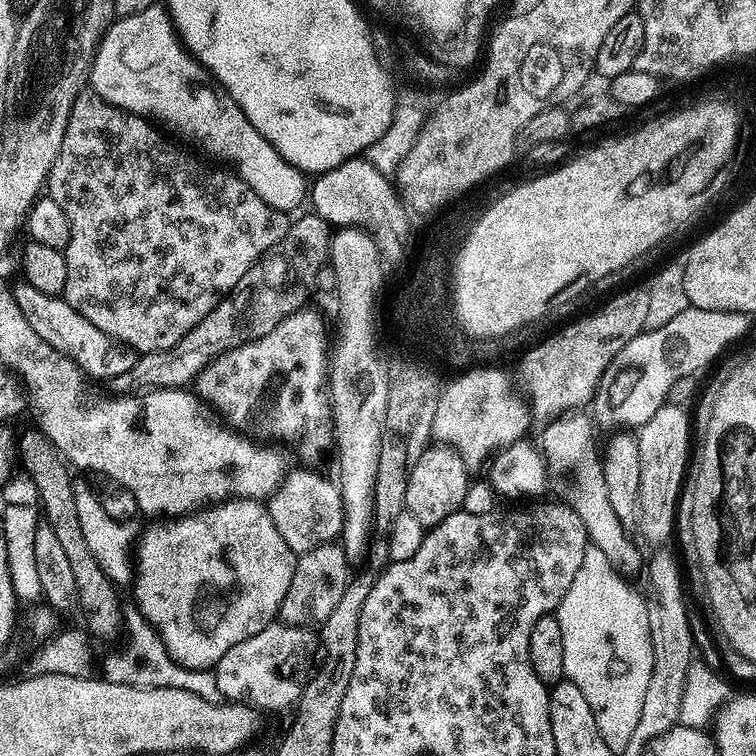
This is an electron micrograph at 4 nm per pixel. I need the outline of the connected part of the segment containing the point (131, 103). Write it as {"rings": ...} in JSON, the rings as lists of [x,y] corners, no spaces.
{"rings":[[[155,2],[141,13],[121,15],[108,24],[92,60],[90,84],[106,102],[133,112],[136,116],[143,116],[145,120],[167,130],[173,137],[181,136],[189,140],[194,147],[205,152],[205,157],[213,156],[208,158],[241,176],[246,186],[250,186],[250,190],[254,190],[254,194],[258,194],[258,198],[262,198],[262,202],[269,204],[274,211],[292,214],[300,203],[304,204],[309,199],[309,177],[299,168],[290,166],[290,162],[286,162],[286,158],[282,158],[282,154],[278,154],[278,150],[274,150],[274,146],[270,146],[270,142],[266,142],[266,138],[254,130],[250,118],[242,114],[238,102],[230,98],[228,91],[216,83],[215,76],[206,71],[185,48],[172,16],[163,3]]]}

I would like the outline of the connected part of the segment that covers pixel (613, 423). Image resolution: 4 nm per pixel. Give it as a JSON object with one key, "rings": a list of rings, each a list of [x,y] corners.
{"rings":[[[688,307],[658,329],[649,328],[640,332],[606,366],[596,388],[594,420],[604,428],[639,430],[662,405],[669,403],[668,395],[683,376],[700,374],[707,364],[712,364],[731,344],[736,344],[748,332],[747,312],[725,312],[719,307],[702,310]]]}

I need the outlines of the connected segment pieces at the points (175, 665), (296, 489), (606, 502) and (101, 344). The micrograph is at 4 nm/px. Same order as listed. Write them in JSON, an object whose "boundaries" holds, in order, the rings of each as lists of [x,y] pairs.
{"boundaries":[[[[140,610],[125,611],[122,616],[123,631],[128,631],[120,652],[112,652],[104,660],[103,679],[115,684],[138,686],[139,688],[173,688],[186,690],[203,700],[215,701],[220,696],[216,685],[215,671],[182,666],[168,652],[155,626]]],[[[289,471],[266,507],[274,526],[278,526],[278,534],[282,534],[286,546],[297,554],[333,543],[344,530],[344,502],[340,489],[316,472]]],[[[582,410],[563,411],[558,418],[554,419],[544,430],[542,442],[540,441],[541,453],[549,467],[554,466],[558,470],[576,470],[572,500],[570,506],[575,510],[583,522],[588,534],[589,541],[596,544],[600,550],[610,558],[612,564],[630,572],[630,570],[642,564],[642,556],[634,552],[635,544],[626,536],[627,529],[622,524],[610,504],[609,494],[606,491],[603,465],[594,460],[594,429],[591,417]]],[[[23,278],[17,279],[17,284],[13,283],[10,289],[14,302],[18,304],[18,310],[22,310],[22,318],[30,322],[30,330],[34,330],[34,334],[38,334],[42,342],[54,346],[54,350],[70,357],[84,371],[85,377],[101,376],[104,382],[108,382],[112,377],[134,366],[137,353],[121,340],[110,338],[110,334],[98,330],[94,322],[82,318],[82,314],[74,310],[74,306],[70,306],[70,302],[66,302],[63,295],[42,294],[42,290],[34,290],[34,286],[30,286]]]]}

